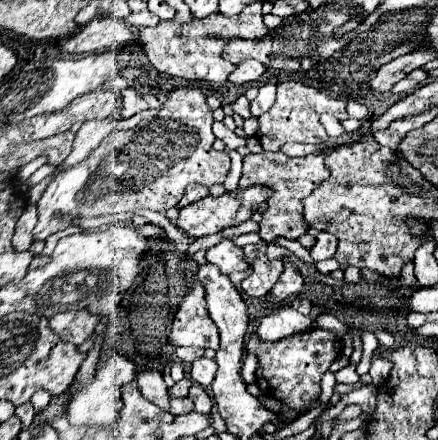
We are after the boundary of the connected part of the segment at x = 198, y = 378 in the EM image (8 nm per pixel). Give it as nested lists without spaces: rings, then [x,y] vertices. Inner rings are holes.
[[[199,358],[199,360],[193,362],[193,366],[191,366],[191,378],[193,378],[197,384],[201,384],[201,386],[207,388],[207,386],[211,384],[213,376],[215,376],[215,362],[213,362],[213,360],[209,360],[209,358]]]

